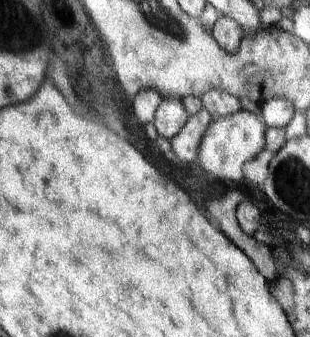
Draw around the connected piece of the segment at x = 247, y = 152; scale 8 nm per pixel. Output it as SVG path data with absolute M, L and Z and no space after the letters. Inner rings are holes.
M243 108L234 115L228 115L228 117L211 122L198 148L200 166L208 173L222 177L226 181L230 181L230 179L242 181L245 177L244 164L252 161L264 149L266 143L264 135L267 128L261 115Z

